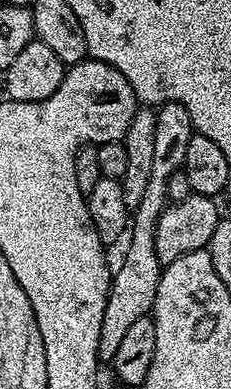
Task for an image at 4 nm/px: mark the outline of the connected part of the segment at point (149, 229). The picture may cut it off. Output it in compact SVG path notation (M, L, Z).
M164 103L157 108L156 154L152 161L152 177L148 177L148 185L144 188L144 197L140 197L140 205L132 211L132 226L128 231L130 244L126 247L126 256L115 271L113 268L112 278L108 283L104 321L100 321L99 360L113 360L116 349L120 349L120 341L128 333L128 328L135 321L147 318L154 310L156 289L160 285L164 266L158 260L156 251L156 227L168 206L168 196L172 190L170 178L177 171L179 174L184 157L188 153L188 141L195 133L184 105Z

